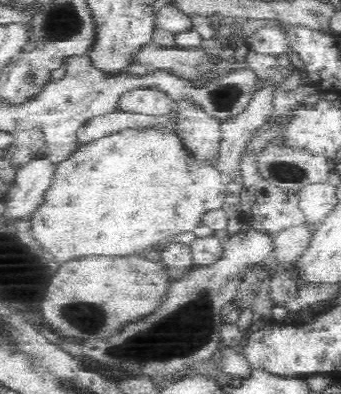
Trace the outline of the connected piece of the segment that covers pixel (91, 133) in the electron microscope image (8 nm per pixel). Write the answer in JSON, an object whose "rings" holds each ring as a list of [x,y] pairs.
{"rings":[[[113,112],[90,119],[79,131],[78,139],[81,145],[95,139],[117,133],[125,127],[143,127],[143,125],[166,125],[173,127],[175,114],[168,116],[146,116],[127,112]]]}

